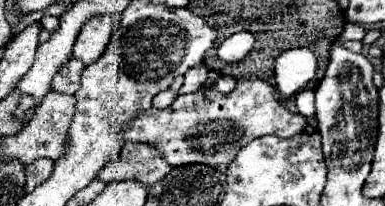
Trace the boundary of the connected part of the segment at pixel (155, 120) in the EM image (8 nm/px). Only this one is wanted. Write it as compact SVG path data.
M215 72L207 74L207 82L191 94L179 94L173 104L165 110L143 110L131 124L123 130L125 142L147 142L155 146L171 166L183 164L207 164L219 166L229 164L235 154L247 142L275 134L281 138L291 138L301 134L307 120L301 114L289 112L275 100L275 88L263 80L239 80L235 90L221 94L211 82L215 82Z

